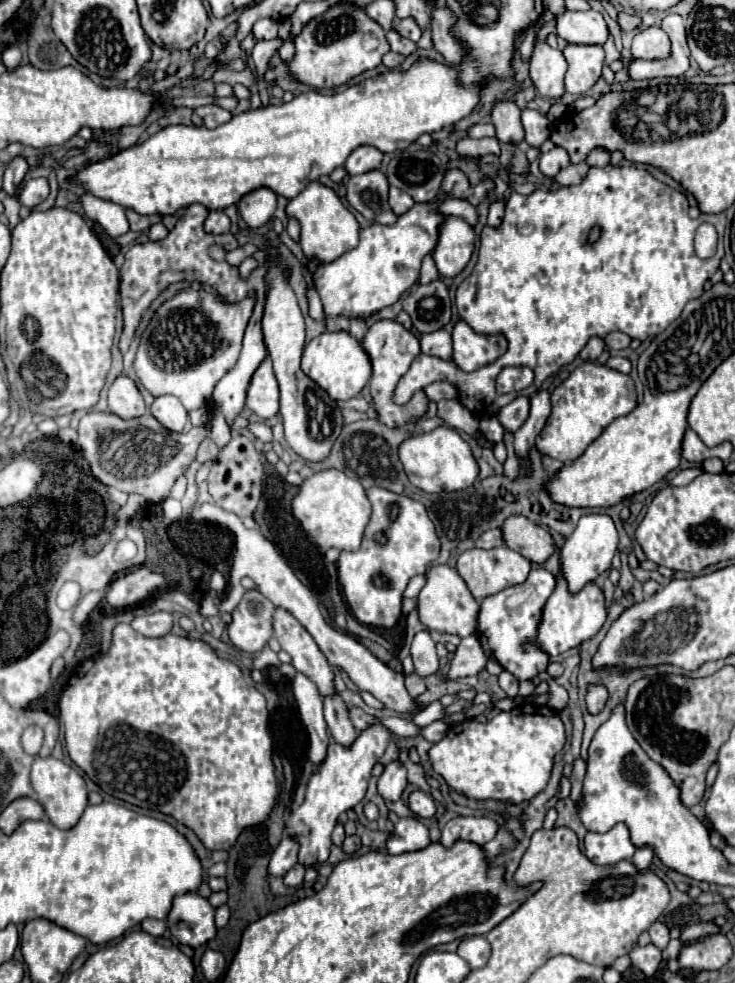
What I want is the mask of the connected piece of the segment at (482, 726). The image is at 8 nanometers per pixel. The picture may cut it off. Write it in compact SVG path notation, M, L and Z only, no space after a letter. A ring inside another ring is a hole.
M523 703L511 711L501 711L487 723L465 719L451 723L447 735L429 749L429 761L449 789L467 799L505 801L519 805L545 789L553 757L565 745L565 727L557 711L547 705Z

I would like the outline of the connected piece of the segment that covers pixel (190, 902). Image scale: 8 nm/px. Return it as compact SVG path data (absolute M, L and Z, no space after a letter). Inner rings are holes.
M189 891L173 899L173 907L167 915L167 927L179 943L189 947L201 947L217 933L215 909L197 891Z

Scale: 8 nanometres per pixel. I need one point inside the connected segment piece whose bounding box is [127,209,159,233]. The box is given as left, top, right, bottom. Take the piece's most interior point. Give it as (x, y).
(138, 222)

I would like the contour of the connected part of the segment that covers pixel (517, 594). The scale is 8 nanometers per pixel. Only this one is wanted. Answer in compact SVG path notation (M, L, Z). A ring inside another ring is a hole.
M531 569L529 577L525 583L515 585L515 587L507 587L491 597L485 597L479 601L479 615L477 615L477 637L485 649L485 653L493 659L497 659L503 669L507 669L509 673L513 673L517 679L533 679L539 671L545 671L549 657L543 655L543 651L539 651L533 643L533 655L521 655L523 651L523 643L529 639L535 639L535 631L541 619L541 609L545 605L545 601L549 599L549 595L555 589L555 577L543 569Z

